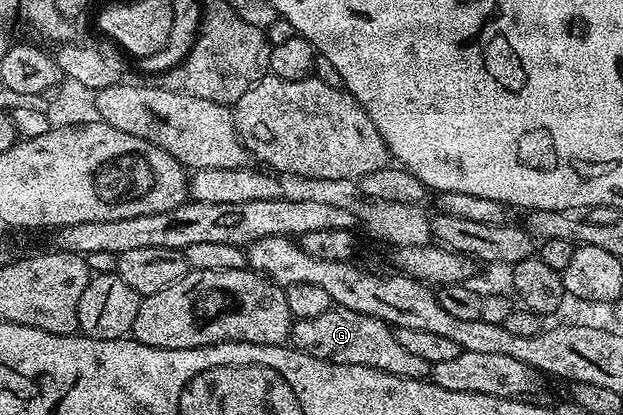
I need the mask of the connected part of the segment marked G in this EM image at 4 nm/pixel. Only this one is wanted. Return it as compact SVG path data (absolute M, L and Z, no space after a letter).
M336 306L322 312L322 316L314 316L314 320L295 319L290 342L295 349L301 350L304 354L334 364L369 366L399 378L424 380L432 373L432 363L418 360L418 356L410 356L410 352L406 352L406 348L398 344L395 329L387 322L374 316L366 316L362 312L347 310L345 306Z

